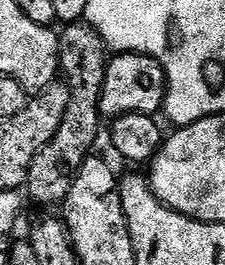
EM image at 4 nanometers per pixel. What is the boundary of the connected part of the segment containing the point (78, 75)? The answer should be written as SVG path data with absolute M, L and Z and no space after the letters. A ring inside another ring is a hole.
M79 21L63 26L61 30L58 35L58 66L66 86L70 88L68 113L64 113L64 121L60 129L56 129L56 137L52 137L52 141L36 153L24 184L25 194L30 194L42 207L61 204L66 200L80 165L91 158L93 151L90 150L98 139L98 102L102 96L108 62L107 45L89 23Z

